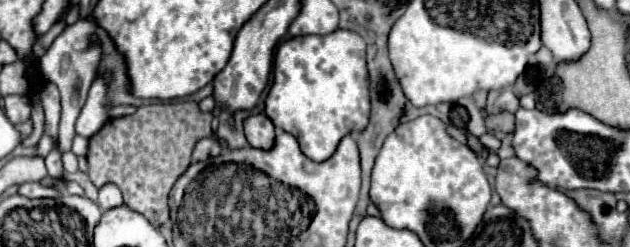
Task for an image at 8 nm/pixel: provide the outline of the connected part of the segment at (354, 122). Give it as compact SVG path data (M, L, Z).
M338 28L324 36L296 36L282 42L274 58L274 82L264 114L276 128L294 136L310 160L328 160L342 136L368 124L370 96L364 40L356 32Z

